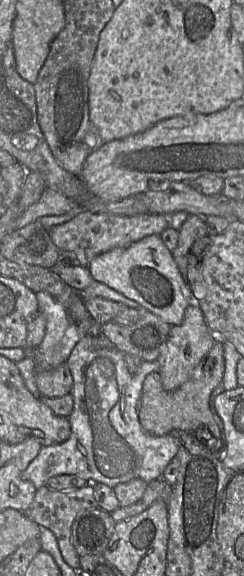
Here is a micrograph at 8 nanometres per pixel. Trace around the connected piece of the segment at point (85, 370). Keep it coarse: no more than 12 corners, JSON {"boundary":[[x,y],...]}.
{"boundary":[[82,336],[66,361],[71,434],[22,472],[112,489],[163,477],[181,439],[139,421],[143,382]]}

